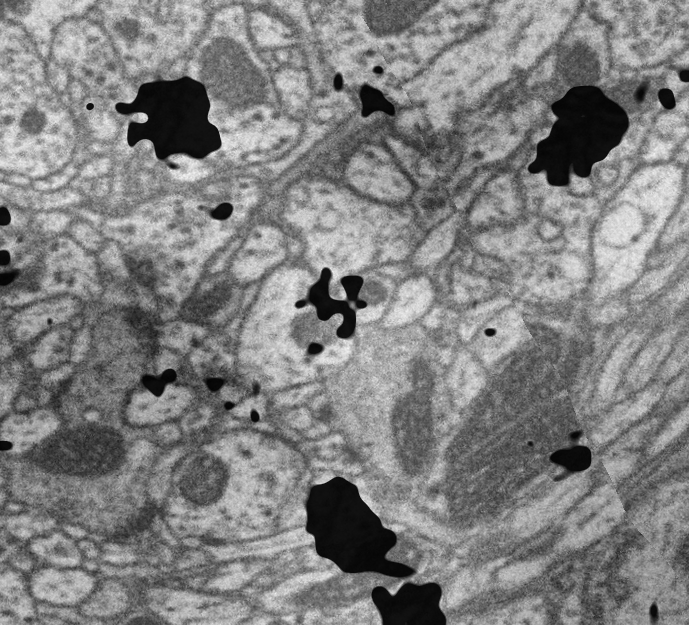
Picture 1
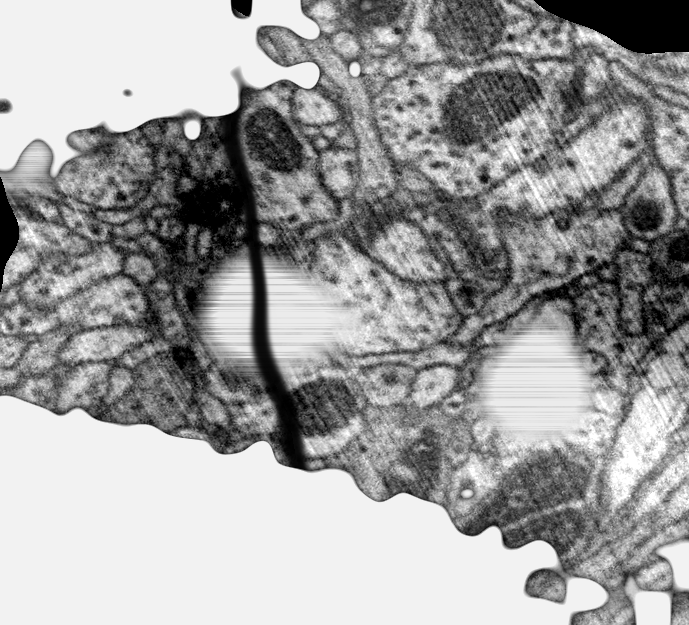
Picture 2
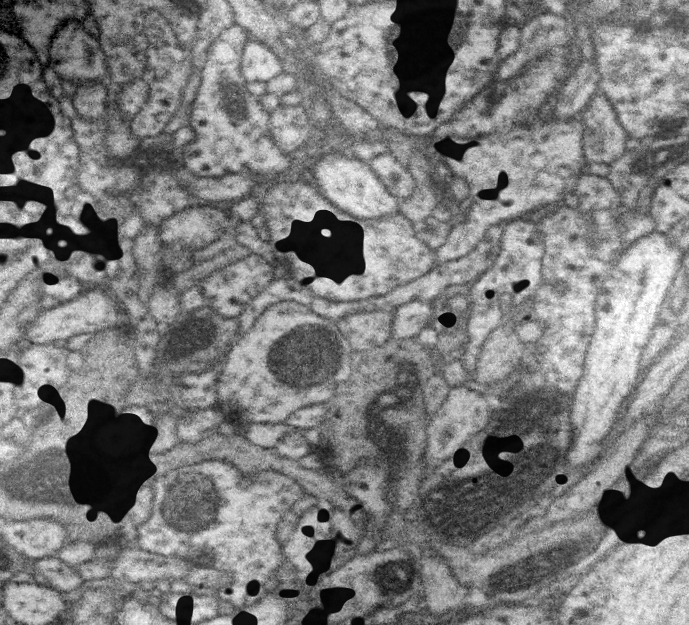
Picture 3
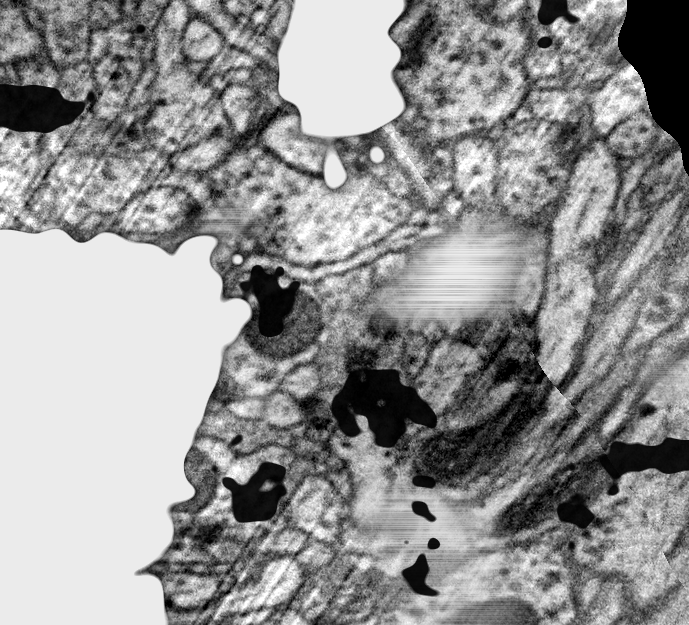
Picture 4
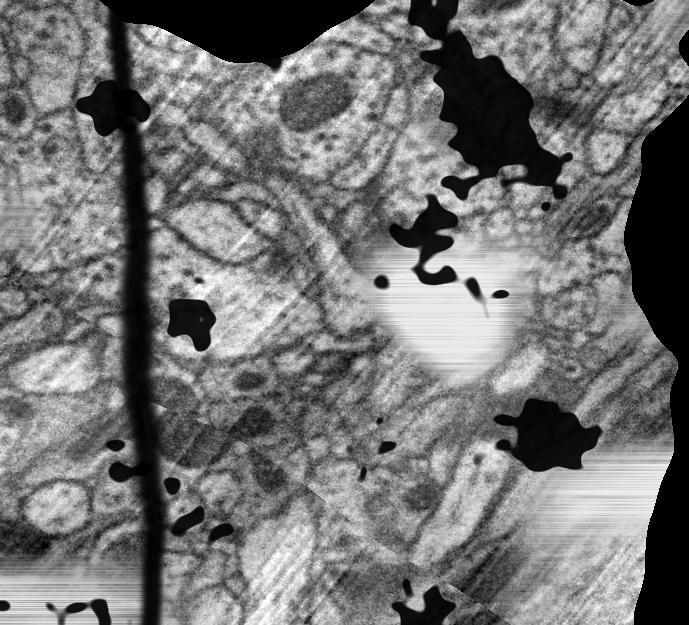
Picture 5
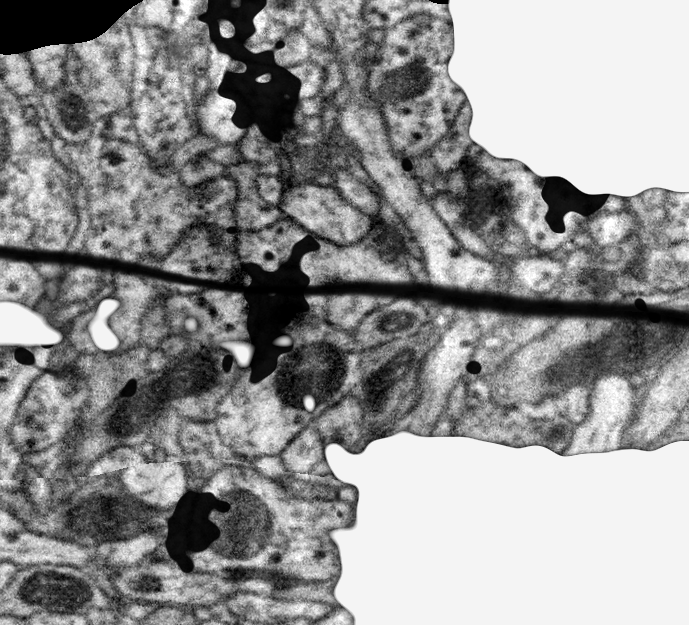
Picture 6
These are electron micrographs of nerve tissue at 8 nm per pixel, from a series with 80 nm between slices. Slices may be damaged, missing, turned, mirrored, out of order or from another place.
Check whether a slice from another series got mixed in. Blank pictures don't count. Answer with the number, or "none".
none

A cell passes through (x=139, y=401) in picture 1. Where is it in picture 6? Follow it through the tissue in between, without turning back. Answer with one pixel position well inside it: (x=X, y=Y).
(x=156, y=479)

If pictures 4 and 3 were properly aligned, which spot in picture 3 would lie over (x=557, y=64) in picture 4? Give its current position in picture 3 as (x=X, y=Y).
(x=618, y=154)

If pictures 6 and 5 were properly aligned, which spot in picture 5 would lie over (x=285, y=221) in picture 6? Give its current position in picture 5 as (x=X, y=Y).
(x=160, y=230)

